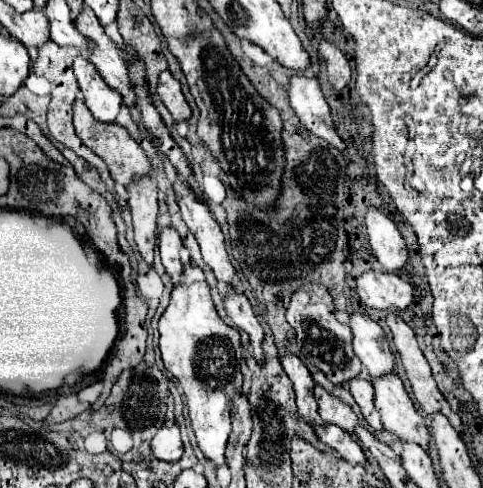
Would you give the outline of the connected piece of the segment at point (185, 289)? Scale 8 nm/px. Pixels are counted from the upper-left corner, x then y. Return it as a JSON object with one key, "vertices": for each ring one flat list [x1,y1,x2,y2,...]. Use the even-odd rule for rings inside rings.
{"vertices":[[187,263,185,273,173,287,171,303,159,319,161,359,171,377,183,387,191,427,203,455,215,465,225,465,225,445,231,433,231,409,243,383,243,345,239,331,225,325,211,301,209,285,197,265]]}

